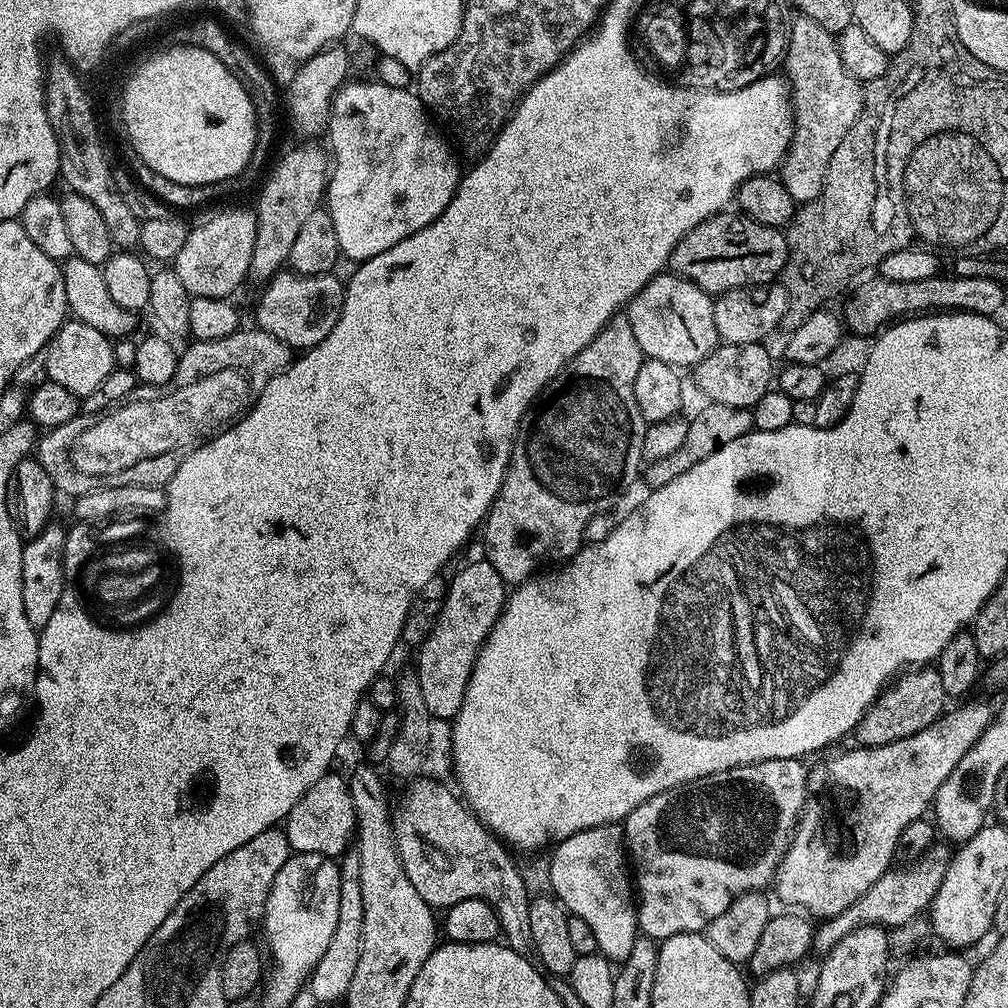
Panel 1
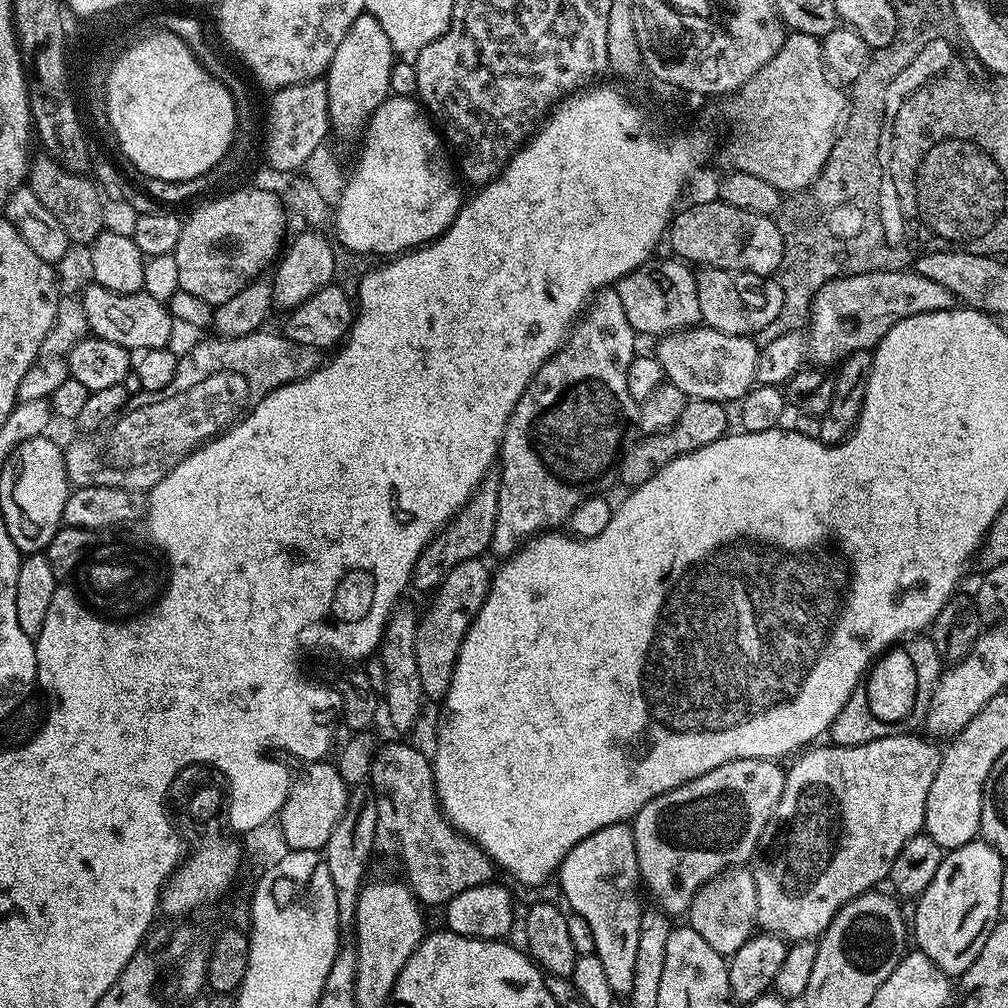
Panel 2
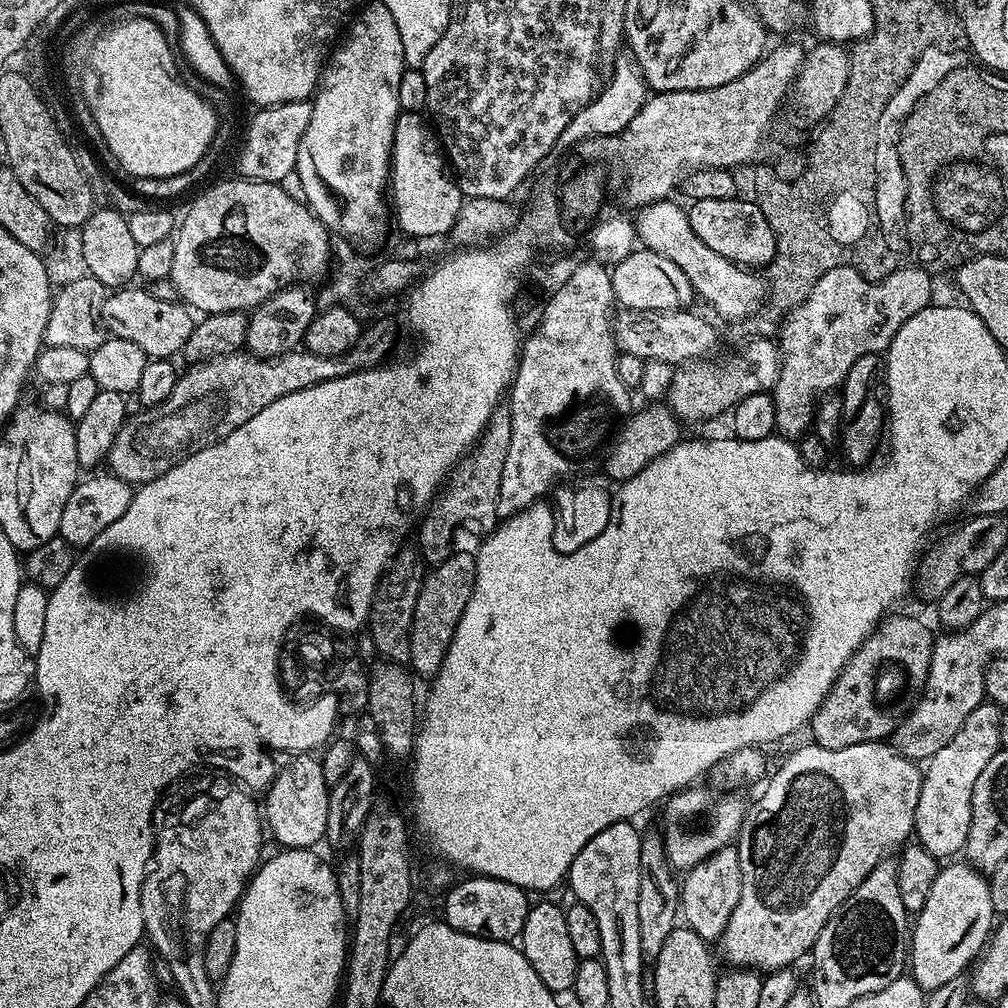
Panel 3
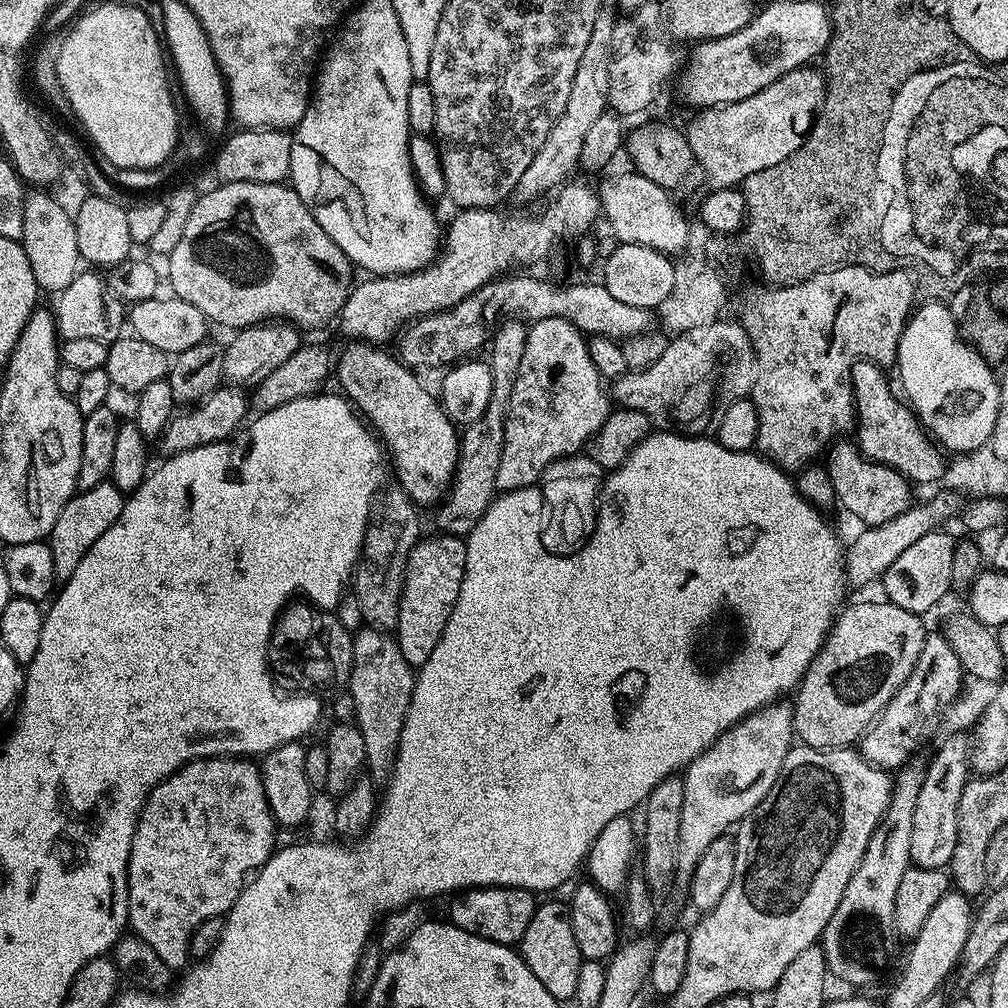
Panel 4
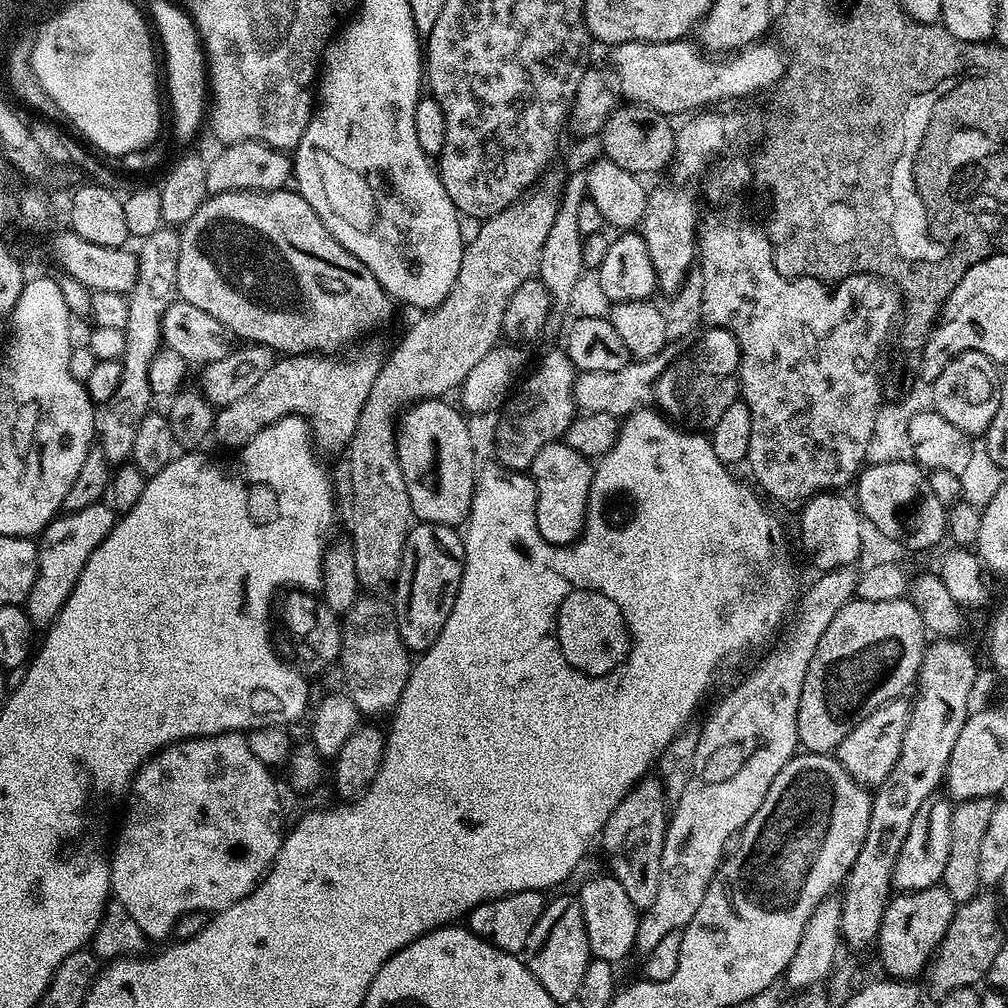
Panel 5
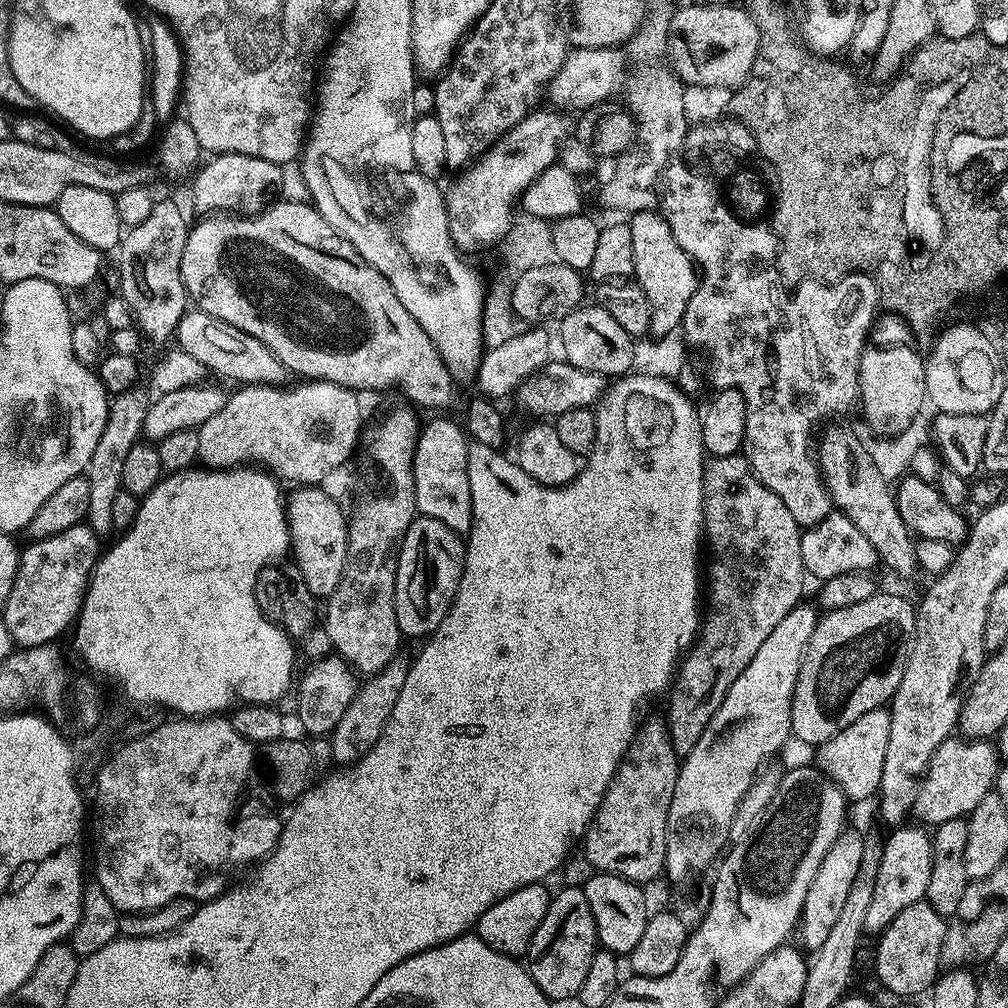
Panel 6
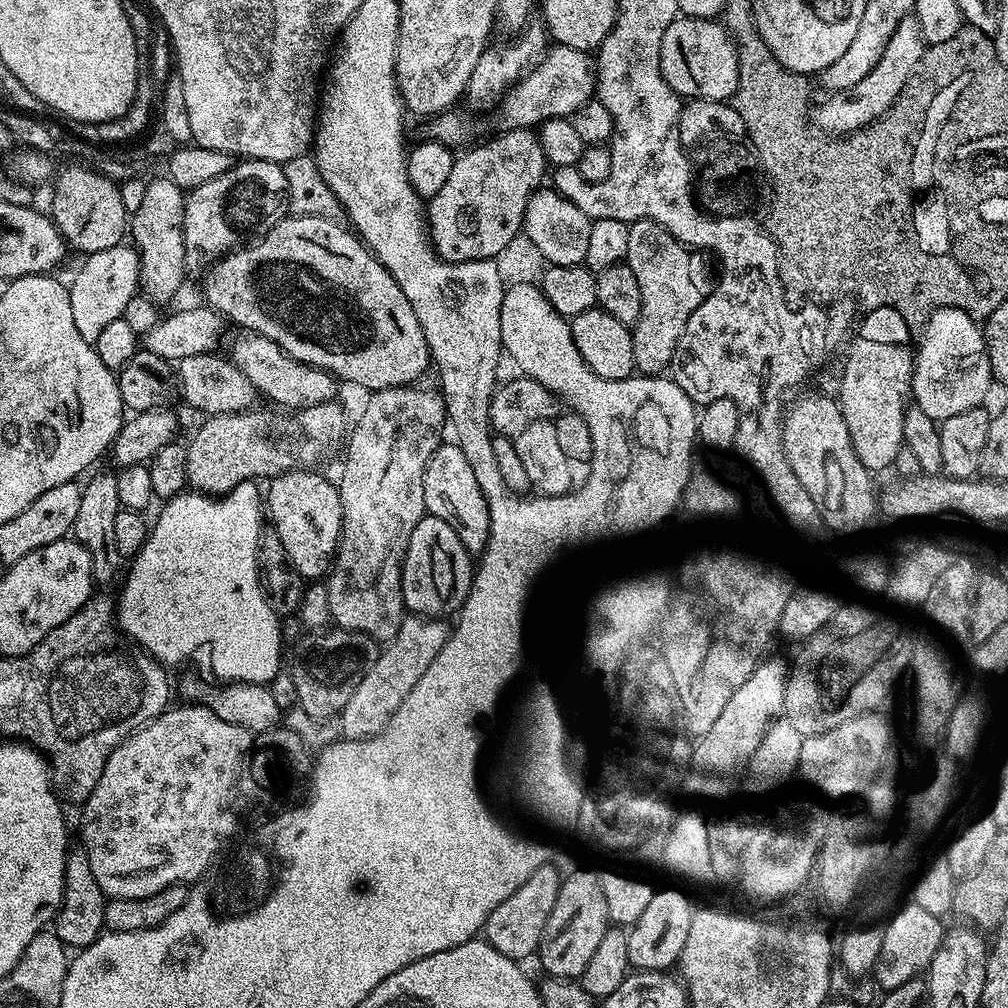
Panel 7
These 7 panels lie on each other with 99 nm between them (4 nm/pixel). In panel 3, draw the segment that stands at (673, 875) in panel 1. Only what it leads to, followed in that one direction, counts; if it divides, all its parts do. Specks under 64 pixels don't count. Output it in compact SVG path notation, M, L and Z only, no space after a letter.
M689 786L682 792L675 793L663 801L664 813L660 816L658 831L664 838L666 858L673 869L687 870L698 866L710 854L729 847L739 837L744 824L746 807L741 793L729 791L724 796L711 796L701 786Z

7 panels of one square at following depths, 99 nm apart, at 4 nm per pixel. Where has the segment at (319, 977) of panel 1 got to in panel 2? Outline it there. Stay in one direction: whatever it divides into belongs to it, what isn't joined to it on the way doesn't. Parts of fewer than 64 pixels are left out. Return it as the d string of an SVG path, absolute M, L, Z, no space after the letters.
M353 787L348 793L348 808L342 814L338 826L334 826L334 834L330 834L326 846L322 849L328 877L330 882L334 882L334 898L338 902L341 925L351 925L356 919L360 889L364 887L369 875L368 863L372 860L372 847L376 844L376 832L378 833L379 828L376 796L371 787Z

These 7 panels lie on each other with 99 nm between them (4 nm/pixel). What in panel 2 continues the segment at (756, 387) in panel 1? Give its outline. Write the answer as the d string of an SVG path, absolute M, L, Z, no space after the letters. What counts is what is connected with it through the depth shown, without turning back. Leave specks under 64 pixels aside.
M697 326L681 332L669 333L661 337L657 344L654 355L663 367L667 383L677 386L678 390L689 399L730 404L730 401L738 402L755 385L759 348L751 337L722 334L721 331L713 328Z

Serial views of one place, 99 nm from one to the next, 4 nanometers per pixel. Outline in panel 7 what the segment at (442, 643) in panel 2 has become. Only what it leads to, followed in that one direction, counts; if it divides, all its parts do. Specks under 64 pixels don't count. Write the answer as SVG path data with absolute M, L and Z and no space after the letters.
M425 514L417 522L410 534L408 549L404 552L404 567L400 570L400 589L402 590L405 609L417 616L429 618L440 614L440 611L447 606L448 599L452 596L452 591L460 583L463 585L469 579L470 564L468 568L468 560L470 560L470 554L462 546L458 534L454 534L454 530L450 530L450 526L446 526L446 522L442 522L442 518Z

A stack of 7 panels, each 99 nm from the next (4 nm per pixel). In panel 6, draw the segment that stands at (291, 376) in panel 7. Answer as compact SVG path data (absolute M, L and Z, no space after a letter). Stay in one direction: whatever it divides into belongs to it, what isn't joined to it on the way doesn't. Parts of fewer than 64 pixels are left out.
M199 310L185 311L183 318L178 322L174 333L174 340L179 351L191 354L198 362L202 362L204 368L217 372L220 376L229 376L232 380L240 380L241 385L245 384L280 384L283 376L286 376L286 369L283 362L271 352L258 338L238 330L238 326L230 326L230 322L222 322L222 318L214 318L210 314Z

